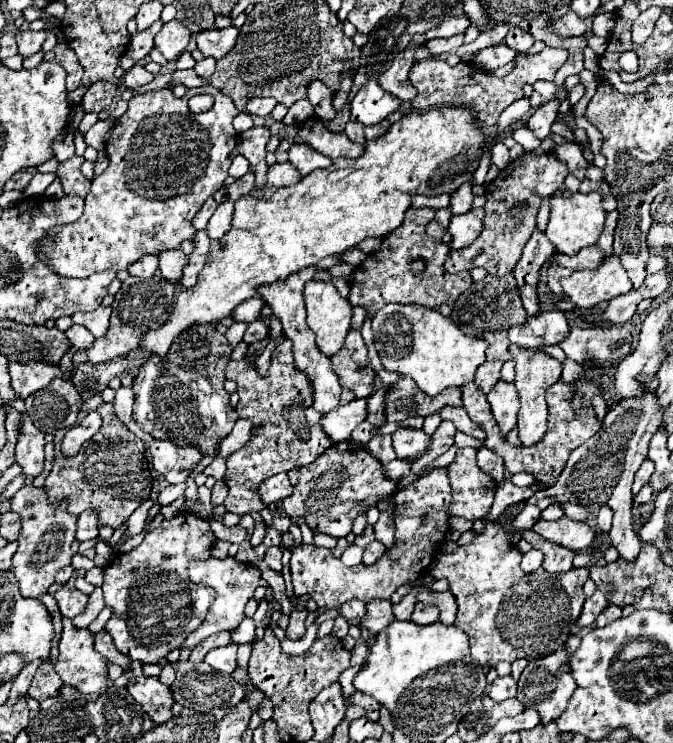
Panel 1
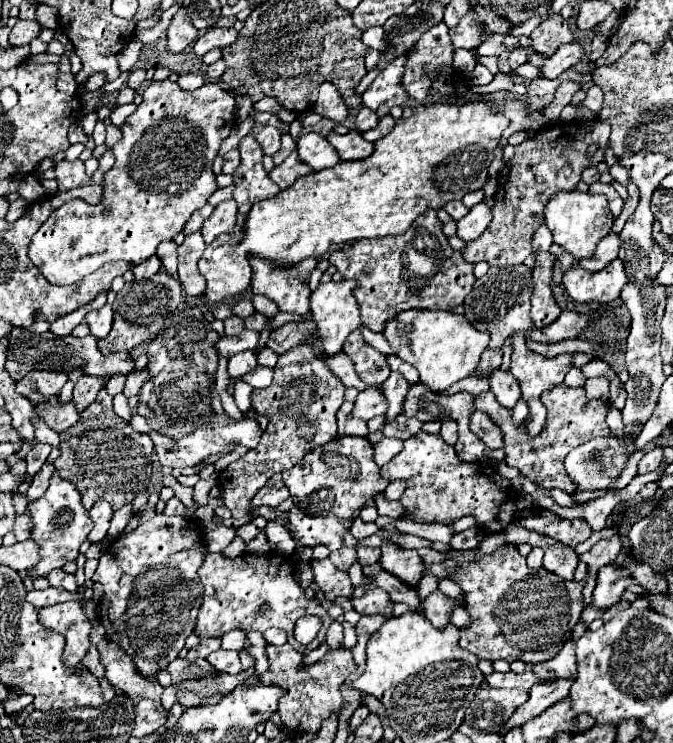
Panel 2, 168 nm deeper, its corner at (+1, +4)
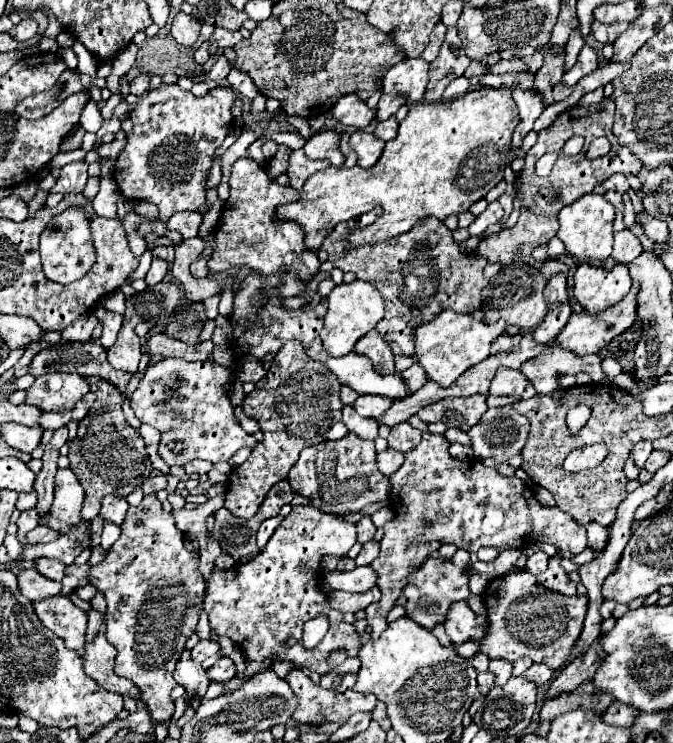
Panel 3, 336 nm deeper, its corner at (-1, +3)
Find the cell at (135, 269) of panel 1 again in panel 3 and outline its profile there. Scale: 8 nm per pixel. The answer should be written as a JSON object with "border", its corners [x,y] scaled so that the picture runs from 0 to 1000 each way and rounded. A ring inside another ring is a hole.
{"border":[[[227,347],[227,353],[224,353],[224,361],[221,361],[218,371],[215,371],[215,380],[218,380],[218,385],[230,385],[230,382],[236,382],[236,380],[245,374],[248,363],[251,363],[251,355],[248,355],[245,350]]]}

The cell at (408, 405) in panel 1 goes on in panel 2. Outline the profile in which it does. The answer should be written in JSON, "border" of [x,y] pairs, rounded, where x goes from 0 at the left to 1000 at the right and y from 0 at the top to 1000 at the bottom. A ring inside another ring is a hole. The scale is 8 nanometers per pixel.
{"border":[[[614,515],[599,540],[599,559],[620,561],[623,567],[685,567],[682,585],[703,588],[697,580],[697,559],[706,553],[700,548],[703,532],[694,526],[682,526],[673,532],[643,529],[629,515]]]}

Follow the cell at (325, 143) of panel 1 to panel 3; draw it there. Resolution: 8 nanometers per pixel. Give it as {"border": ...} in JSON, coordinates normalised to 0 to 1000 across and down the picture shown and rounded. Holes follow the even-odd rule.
{"border":[[[530,175],[527,180],[522,180],[522,188],[519,188],[519,197],[530,205],[530,221],[536,226],[551,226],[560,221],[560,215],[566,213],[569,207],[569,197],[572,191],[563,188],[560,183],[548,180],[548,178],[539,178],[539,175]]]}

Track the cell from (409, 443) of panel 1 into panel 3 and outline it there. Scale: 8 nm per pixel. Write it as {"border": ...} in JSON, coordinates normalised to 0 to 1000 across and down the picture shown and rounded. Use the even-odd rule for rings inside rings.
{"border":[[[632,581],[623,600],[602,614],[602,624],[578,641],[581,646],[581,678],[590,689],[590,700],[572,708],[572,721],[566,727],[563,748],[548,759],[560,773],[560,789],[566,791],[569,802],[563,810],[548,813],[545,818],[545,837],[551,843],[551,859],[563,859],[575,845],[575,826],[587,816],[596,794],[605,789],[605,778],[634,754],[637,743],[652,740],[658,732],[679,732],[679,738],[691,738],[697,743],[709,743],[718,735],[747,740],[780,738],[789,729],[816,729],[825,732],[848,746],[860,746],[872,738],[872,719],[863,705],[857,705],[845,692],[834,689],[831,684],[804,681],[792,665],[792,659],[771,646],[768,641],[744,641],[736,630],[724,630],[712,619],[679,619],[670,616],[664,608],[661,587]],[[626,700],[637,700],[637,711],[626,711]]]}

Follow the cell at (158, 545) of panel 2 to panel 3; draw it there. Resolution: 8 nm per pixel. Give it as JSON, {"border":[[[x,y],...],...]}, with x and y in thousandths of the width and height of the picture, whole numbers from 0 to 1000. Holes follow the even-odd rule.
{"border":[[[230,665],[215,668],[204,684],[192,684],[180,703],[180,721],[159,740],[159,751],[129,770],[129,781],[159,808],[159,861],[174,872],[171,907],[195,915],[210,934],[210,945],[218,950],[224,969],[248,972],[257,964],[254,929],[263,923],[257,915],[260,894],[275,872],[278,859],[290,851],[296,834],[296,818],[302,813],[302,773],[296,770],[296,754],[275,740],[272,716],[260,711],[257,694],[239,684]]]}

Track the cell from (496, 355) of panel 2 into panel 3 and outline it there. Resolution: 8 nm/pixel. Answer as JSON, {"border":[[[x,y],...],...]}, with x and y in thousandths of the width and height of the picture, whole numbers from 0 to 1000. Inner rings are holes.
{"border":[[[744,450],[744,452],[733,460],[733,466],[730,466],[730,476],[741,476],[741,474],[750,474],[750,471],[759,471],[759,468],[765,468],[771,460],[774,460],[774,452],[771,452],[771,450],[768,450],[768,452]]]}

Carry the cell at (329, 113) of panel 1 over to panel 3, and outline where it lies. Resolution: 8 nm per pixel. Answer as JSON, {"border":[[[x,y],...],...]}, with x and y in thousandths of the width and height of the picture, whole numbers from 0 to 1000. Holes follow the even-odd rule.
{"border":[[[519,127],[519,129],[504,132],[501,140],[492,145],[492,151],[507,167],[516,167],[525,172],[548,170],[560,156],[560,148],[548,145],[530,127]]]}

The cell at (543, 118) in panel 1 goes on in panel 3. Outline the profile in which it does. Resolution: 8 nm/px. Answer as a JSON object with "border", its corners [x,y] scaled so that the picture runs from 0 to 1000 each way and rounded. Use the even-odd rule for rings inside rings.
{"border":[[[902,83],[893,92],[887,92],[887,97],[878,97],[875,102],[869,102],[860,116],[869,118],[869,124],[881,124],[890,116],[899,116],[902,110],[908,110],[911,105],[917,105],[923,97],[929,97],[935,92],[935,86],[917,86],[917,83]]]}

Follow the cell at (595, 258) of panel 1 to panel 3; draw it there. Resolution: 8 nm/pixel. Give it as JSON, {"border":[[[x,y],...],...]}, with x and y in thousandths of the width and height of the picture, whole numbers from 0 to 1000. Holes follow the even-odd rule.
{"border":[[[935,310],[914,312],[914,331],[911,331],[908,345],[899,350],[899,361],[911,361],[911,358],[920,355],[920,353],[935,355],[935,353],[941,353],[952,339],[955,339],[955,331],[952,331],[949,320],[947,320],[941,312],[935,312]]]}

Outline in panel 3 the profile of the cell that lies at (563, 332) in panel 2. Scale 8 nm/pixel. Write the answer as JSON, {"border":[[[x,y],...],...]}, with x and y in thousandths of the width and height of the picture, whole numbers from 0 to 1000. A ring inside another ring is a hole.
{"border":[[[941,380],[935,396],[914,412],[890,420],[890,423],[872,423],[872,420],[863,420],[863,423],[848,423],[848,431],[845,436],[837,441],[837,447],[828,452],[828,463],[840,471],[848,471],[854,474],[857,479],[872,479],[872,476],[887,476],[893,468],[899,468],[911,455],[917,455],[920,450],[932,447],[944,431],[947,431],[947,390],[949,390],[949,382]]]}

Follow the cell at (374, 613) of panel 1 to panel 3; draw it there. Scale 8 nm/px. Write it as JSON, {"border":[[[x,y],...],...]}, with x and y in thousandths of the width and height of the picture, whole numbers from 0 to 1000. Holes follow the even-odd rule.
{"border":[[[557,789],[539,799],[519,799],[519,797],[492,797],[489,813],[504,824],[527,826],[533,818],[545,818],[554,808],[566,805],[566,794]]]}

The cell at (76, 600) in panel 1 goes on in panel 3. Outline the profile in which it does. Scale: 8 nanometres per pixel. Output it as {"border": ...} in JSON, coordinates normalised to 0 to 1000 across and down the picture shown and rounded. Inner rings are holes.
{"border":[[[40,764],[34,767],[28,775],[28,791],[31,791],[31,799],[37,805],[43,805],[46,810],[55,810],[67,802],[82,802],[82,799],[91,799],[91,786],[82,783],[82,781],[73,781],[67,778],[64,773],[58,773],[52,764]]]}

